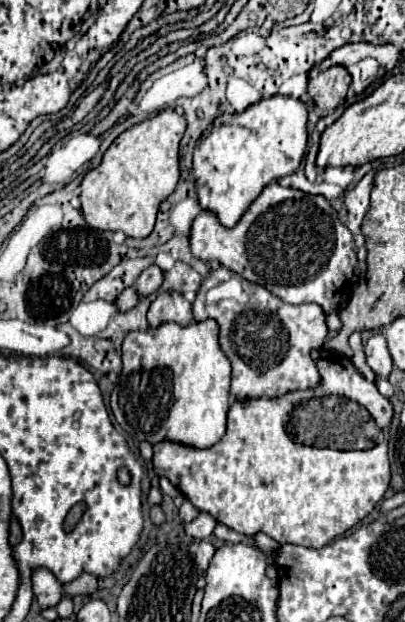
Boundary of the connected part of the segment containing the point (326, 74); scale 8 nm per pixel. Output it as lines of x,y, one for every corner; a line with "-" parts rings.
342,65
318,69
318,71
312,69
308,81
308,95
322,111
334,109
344,103
350,83
352,83
350,73

